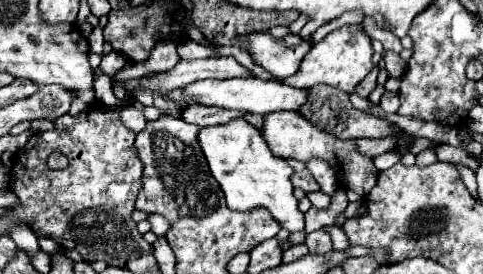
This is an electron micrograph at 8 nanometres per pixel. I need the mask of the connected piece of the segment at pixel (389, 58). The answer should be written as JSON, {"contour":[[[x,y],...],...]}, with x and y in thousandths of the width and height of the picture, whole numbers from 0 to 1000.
{"contour":[[[801,186],[801,193],[797,193],[797,245],[801,245],[805,274],[818,281],[818,288],[830,288],[830,274],[834,274],[834,259],[839,259],[834,215],[830,215],[822,193],[814,193],[814,186]]]}

